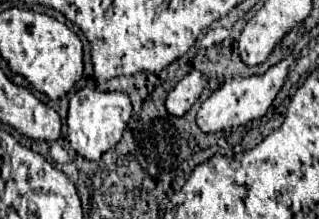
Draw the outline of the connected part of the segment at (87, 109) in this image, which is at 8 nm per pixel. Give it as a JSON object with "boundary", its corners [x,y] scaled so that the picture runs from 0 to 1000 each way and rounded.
{"boundary":[[[276,393],[251,402],[219,447],[213,493],[213,639],[219,667],[276,731],[313,731],[313,712],[364,667],[382,630],[382,603],[408,548],[414,466],[395,420],[307,420]]]}

